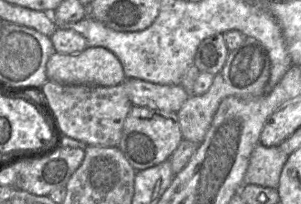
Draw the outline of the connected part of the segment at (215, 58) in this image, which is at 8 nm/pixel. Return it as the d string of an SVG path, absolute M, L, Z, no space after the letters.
M215 34L201 42L195 55L194 64L201 72L216 75L224 67L229 52L224 34Z

